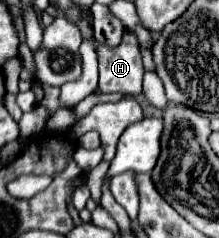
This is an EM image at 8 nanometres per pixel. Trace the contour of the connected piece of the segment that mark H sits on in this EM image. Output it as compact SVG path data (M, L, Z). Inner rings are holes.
M125 30L117 48L99 46L99 90L137 96L141 92L143 62L137 36Z

